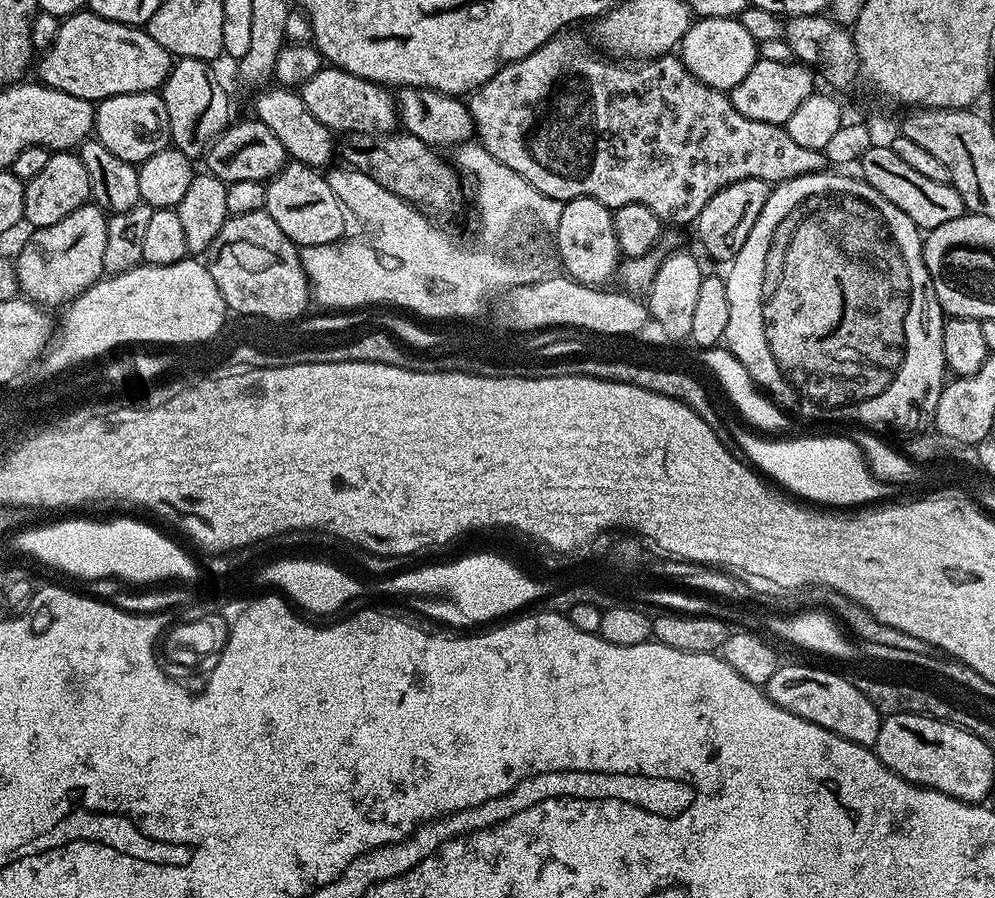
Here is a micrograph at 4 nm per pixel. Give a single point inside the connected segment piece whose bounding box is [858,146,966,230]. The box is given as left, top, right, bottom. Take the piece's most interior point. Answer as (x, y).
(927, 203)

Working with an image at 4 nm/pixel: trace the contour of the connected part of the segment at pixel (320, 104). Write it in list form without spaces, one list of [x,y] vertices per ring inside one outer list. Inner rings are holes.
[[[325,66],[314,74],[299,89],[302,102],[306,102],[306,110],[322,122],[322,126],[332,129],[336,134],[350,132],[374,132],[383,134],[394,132],[398,128],[398,104],[387,87],[376,84],[366,78],[358,78],[340,68]]]

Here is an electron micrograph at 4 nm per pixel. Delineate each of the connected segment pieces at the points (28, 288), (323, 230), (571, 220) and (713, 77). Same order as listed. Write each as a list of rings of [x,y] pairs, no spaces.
[[[95,202],[84,204],[78,210],[74,210],[74,214],[66,214],[66,218],[54,222],[54,226],[35,229],[31,233],[33,236],[21,246],[20,253],[15,253],[14,256],[16,268],[20,272],[21,293],[27,299],[41,306],[49,306],[48,304],[67,305],[68,301],[79,296],[91,284],[95,284],[105,275],[102,257],[106,250],[107,229],[108,216],[105,209]]]
[[[289,162],[284,169],[267,181],[264,208],[278,222],[282,234],[298,246],[322,246],[337,243],[345,235],[344,218],[346,209],[334,196],[323,171],[311,168],[308,164]]]
[[[589,196],[563,201],[561,217],[554,233],[556,252],[564,263],[563,271],[586,285],[604,286],[617,275],[622,263],[618,238],[614,234],[613,209]]]
[[[700,18],[688,27],[688,32],[678,45],[678,55],[685,70],[694,78],[698,78],[706,86],[721,90],[730,90],[750,74],[750,70],[758,59],[758,42],[750,36],[750,30],[742,26],[739,19],[730,18]]]

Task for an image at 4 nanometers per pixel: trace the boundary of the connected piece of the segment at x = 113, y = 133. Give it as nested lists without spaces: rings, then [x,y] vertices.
[[[159,91],[118,94],[99,101],[95,109],[95,139],[100,140],[110,154],[118,154],[118,158],[126,162],[138,166],[171,145],[170,113],[166,111],[166,102]]]

